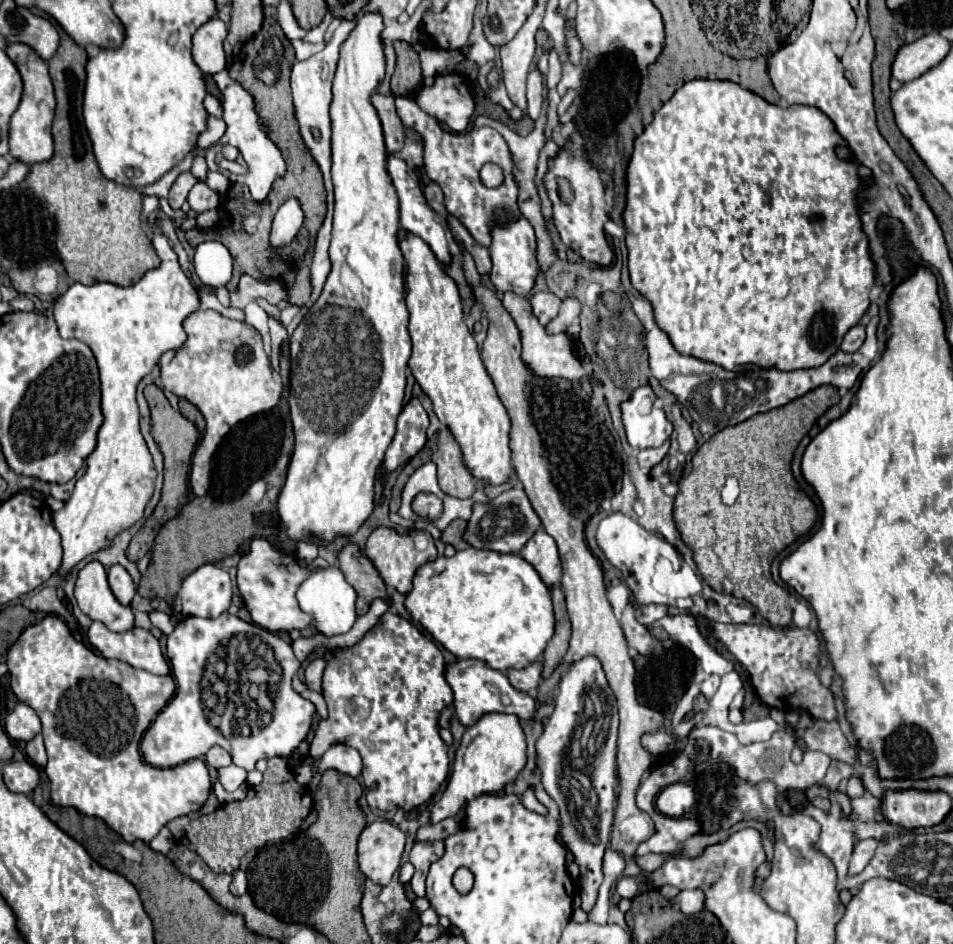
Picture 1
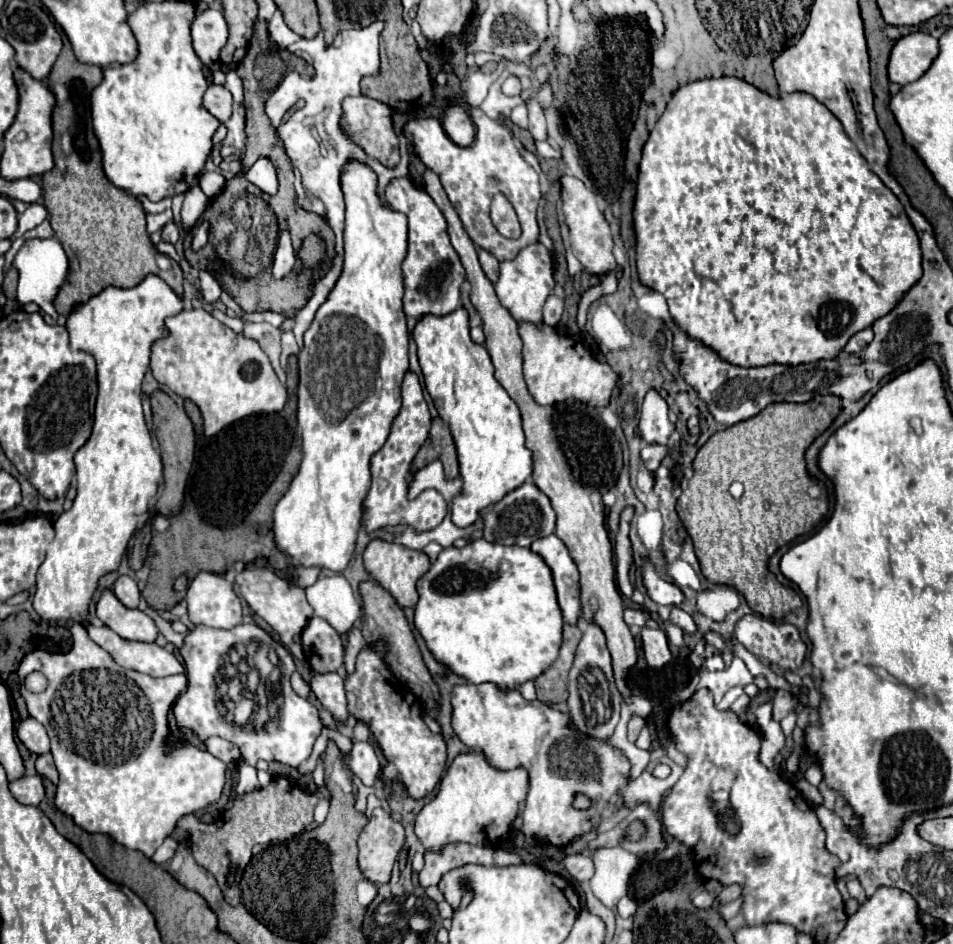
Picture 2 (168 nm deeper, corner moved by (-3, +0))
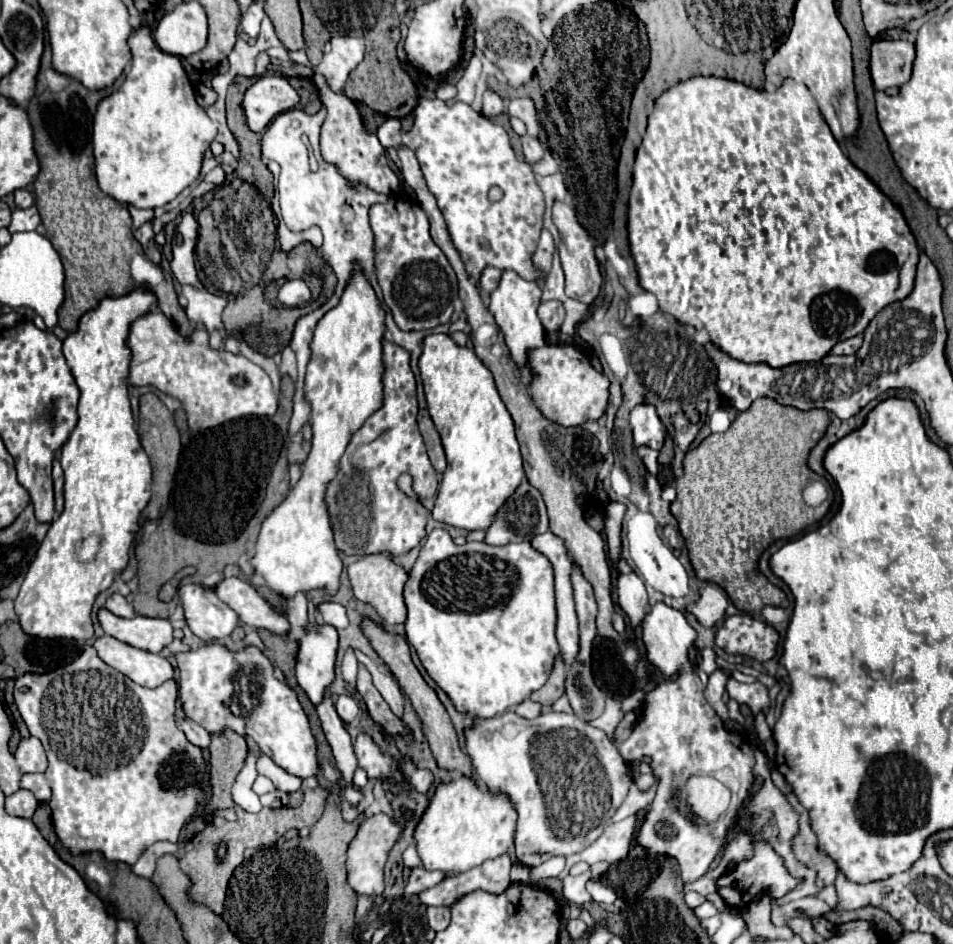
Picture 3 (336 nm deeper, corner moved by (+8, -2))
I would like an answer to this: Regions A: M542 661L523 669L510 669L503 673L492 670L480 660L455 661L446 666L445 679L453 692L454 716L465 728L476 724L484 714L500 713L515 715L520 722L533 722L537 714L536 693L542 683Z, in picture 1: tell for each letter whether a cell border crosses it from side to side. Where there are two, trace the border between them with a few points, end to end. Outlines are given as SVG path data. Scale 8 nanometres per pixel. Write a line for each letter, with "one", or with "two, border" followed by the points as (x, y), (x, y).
A: two, border (506, 673), (505, 675), (512, 685), (522, 691), (530, 692), (534, 696)

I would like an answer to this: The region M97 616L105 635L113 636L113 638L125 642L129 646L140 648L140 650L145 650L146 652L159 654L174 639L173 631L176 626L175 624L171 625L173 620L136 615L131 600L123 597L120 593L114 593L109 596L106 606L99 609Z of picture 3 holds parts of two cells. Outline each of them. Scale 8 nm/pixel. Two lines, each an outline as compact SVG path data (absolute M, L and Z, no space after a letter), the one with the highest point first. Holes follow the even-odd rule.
M114 593L107 598L106 608L109 612L121 618L134 618L136 616L134 605L129 598L123 597L120 593Z
M106 606L99 609L98 621L105 635L140 648L146 652L159 654L168 644L173 642L173 631L176 627L171 619L149 618L136 615L134 618L121 618L109 612Z

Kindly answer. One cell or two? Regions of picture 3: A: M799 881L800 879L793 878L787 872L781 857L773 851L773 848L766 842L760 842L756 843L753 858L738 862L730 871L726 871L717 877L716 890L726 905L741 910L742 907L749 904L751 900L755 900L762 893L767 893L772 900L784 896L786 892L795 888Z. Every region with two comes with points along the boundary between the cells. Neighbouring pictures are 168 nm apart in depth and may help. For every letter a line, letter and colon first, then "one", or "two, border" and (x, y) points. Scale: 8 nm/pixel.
A: one

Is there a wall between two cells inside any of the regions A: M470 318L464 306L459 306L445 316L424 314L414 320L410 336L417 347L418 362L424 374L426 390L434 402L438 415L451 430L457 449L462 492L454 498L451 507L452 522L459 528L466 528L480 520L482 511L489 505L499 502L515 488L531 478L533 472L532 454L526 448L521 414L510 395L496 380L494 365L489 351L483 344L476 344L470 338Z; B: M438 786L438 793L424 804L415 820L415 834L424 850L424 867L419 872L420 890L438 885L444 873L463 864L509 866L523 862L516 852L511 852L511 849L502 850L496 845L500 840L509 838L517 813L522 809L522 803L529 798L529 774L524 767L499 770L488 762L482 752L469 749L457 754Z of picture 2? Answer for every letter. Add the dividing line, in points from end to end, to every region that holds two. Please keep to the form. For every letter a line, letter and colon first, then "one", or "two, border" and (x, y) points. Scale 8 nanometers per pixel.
A: one
B: two, border (495, 846), (456, 841), (446, 843), (439, 850), (424, 850)

